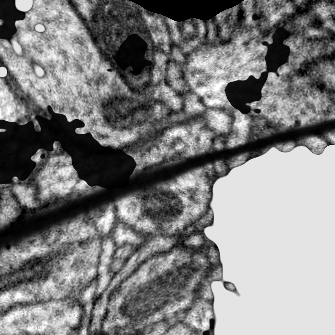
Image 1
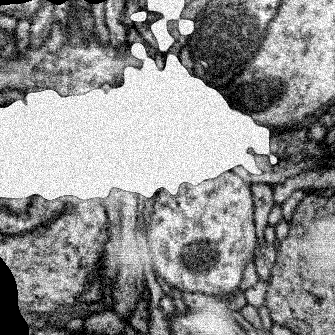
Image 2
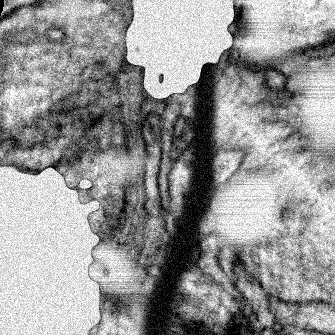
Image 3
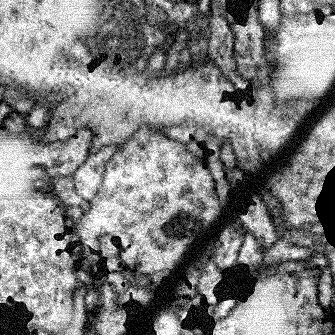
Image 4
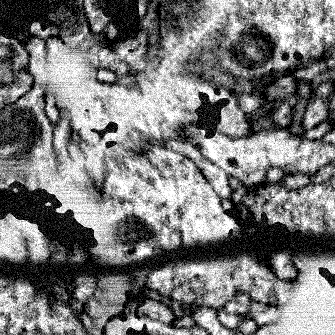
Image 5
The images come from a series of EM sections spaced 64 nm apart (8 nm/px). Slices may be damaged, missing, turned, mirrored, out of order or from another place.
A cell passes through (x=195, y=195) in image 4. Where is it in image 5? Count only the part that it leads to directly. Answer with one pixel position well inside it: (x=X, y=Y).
(x=157, y=221)

